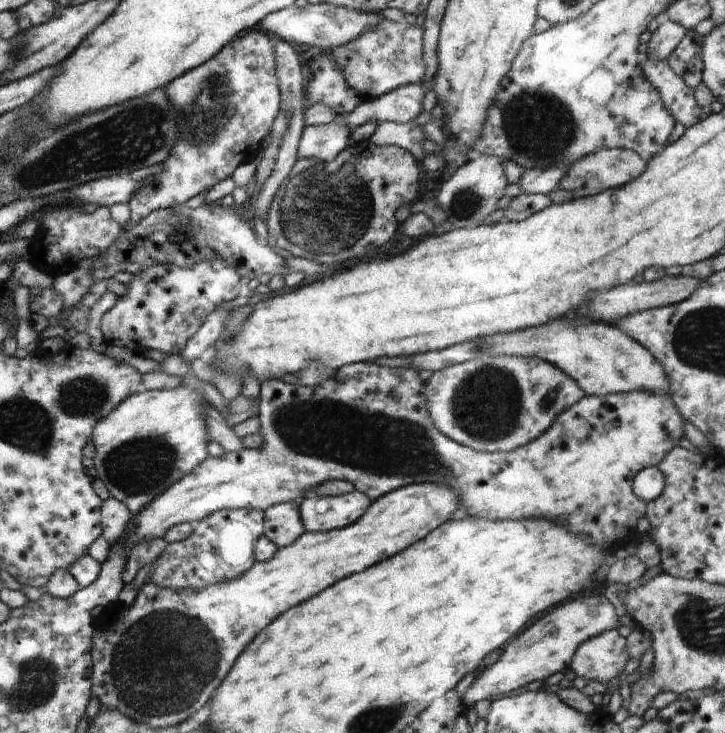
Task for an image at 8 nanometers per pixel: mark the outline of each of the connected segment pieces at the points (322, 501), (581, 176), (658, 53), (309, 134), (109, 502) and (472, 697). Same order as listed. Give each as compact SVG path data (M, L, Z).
M354 489L344 496L306 496L298 510L304 532L328 532L354 524L370 504L372 500L366 494Z
M601 147L588 157L575 163L566 172L559 187L570 191L573 198L596 195L606 190L616 189L637 180L647 168L648 160L642 159L635 151L624 148Z
M668 18L662 19L660 26L652 33L652 39L648 42L649 48L643 57L667 60L686 34L684 26Z
M342 121L306 125L299 143L299 157L332 161L350 142L351 130Z
M109 497L102 501L100 514L101 536L104 536L111 545L115 545L118 538L124 534L126 524L130 522L130 511L123 502Z
M592 594L590 597L576 598L572 602L562 604L560 608L546 614L542 620L532 624L516 642L510 642L510 648L504 650L500 660L488 668L476 682L474 682L461 701L473 711L473 706L482 698L494 698L500 694L508 694L522 688L522 684L532 680L545 680L557 672L570 670L574 652L582 642L592 636L598 636L612 628L618 630L622 626L618 621L616 608L604 596Z

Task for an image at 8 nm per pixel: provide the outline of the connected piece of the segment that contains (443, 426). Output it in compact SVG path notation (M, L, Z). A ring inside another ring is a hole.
M482 355L437 371L424 382L422 395L428 418L436 430L458 444L482 452L510 452L542 436L567 408L577 404L585 393L562 370L535 357Z

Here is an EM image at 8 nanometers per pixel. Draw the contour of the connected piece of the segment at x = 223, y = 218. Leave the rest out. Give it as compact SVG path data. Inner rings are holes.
M215 202L202 204L199 208L192 210L184 203L176 207L155 209L140 223L124 230L108 249L92 258L95 260L95 264L91 269L91 279L94 279L95 282L112 279L118 272L138 275L155 265L173 265L188 269L198 262L208 261L217 257L222 258L222 261L225 261L225 264L231 267L240 278L248 277L249 279L266 280L277 274L286 276L286 260L275 254L273 249L270 244L262 244L254 230L246 222L242 222L241 215L230 212L228 207L223 208L218 202Z

